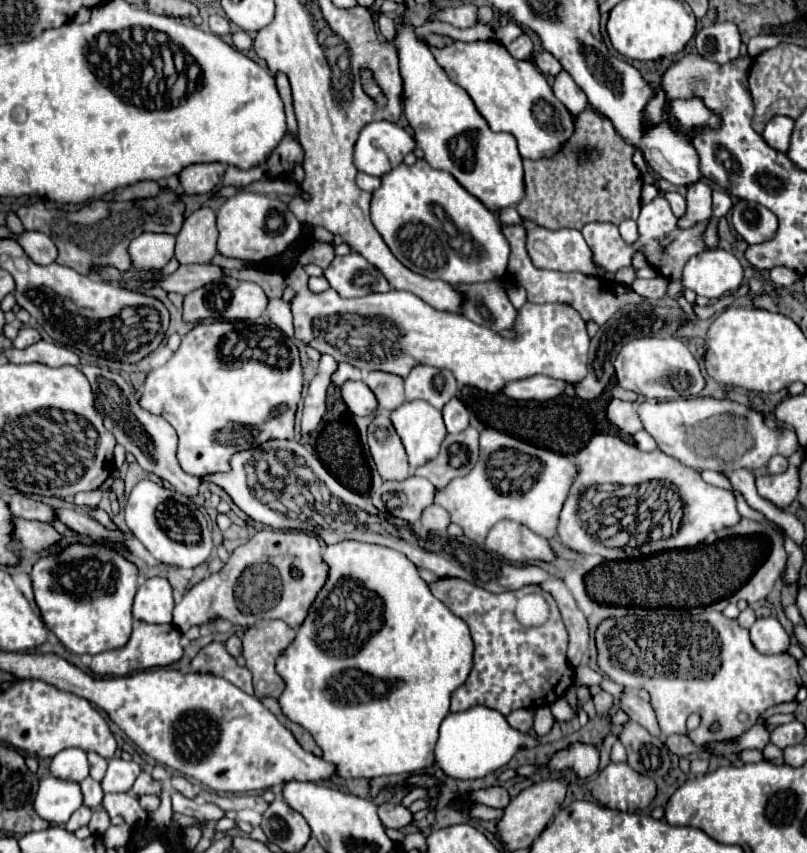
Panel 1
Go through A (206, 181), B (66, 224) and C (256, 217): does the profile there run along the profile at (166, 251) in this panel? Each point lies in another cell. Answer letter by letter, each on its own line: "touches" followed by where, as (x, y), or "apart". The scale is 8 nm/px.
A: apart
B: touches (140, 234)
C: apart

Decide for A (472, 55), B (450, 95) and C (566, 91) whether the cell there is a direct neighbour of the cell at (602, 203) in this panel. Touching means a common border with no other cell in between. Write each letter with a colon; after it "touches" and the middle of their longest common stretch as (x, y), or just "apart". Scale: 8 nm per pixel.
A: touches (557, 150)
B: touches (523, 182)
C: touches (582, 112)

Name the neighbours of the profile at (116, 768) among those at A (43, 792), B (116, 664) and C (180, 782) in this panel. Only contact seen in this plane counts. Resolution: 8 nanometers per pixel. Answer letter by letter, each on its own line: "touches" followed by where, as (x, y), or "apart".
A: apart
B: apart
C: apart

